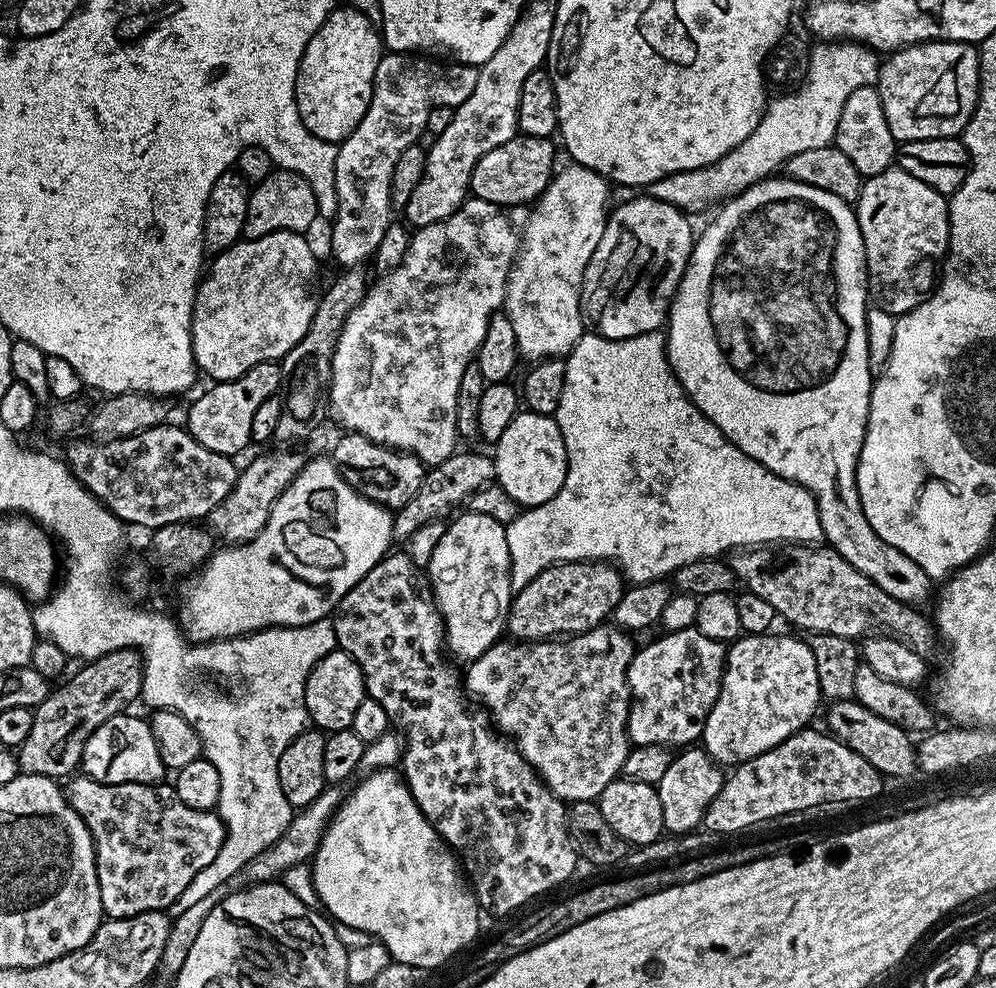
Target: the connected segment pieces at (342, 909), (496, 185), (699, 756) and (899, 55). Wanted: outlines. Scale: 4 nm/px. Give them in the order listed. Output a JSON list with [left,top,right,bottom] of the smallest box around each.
[[310,768,482,970],[471,134,557,206],[656,746,726,833],[878,40,980,142]]

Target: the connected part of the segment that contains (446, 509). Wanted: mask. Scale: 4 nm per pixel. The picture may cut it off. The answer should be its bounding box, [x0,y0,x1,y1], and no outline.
[392,450,495,542]

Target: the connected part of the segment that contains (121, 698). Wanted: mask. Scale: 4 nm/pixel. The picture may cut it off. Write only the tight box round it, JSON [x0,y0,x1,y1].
[15,648,144,778]

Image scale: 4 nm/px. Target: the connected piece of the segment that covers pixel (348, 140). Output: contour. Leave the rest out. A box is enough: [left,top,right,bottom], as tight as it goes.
[332,52,479,269]

